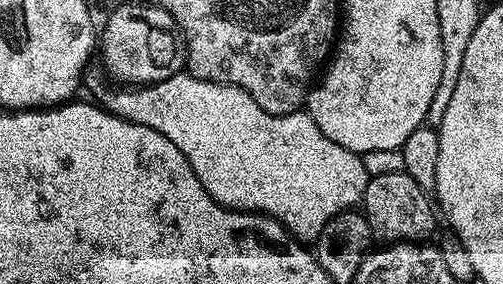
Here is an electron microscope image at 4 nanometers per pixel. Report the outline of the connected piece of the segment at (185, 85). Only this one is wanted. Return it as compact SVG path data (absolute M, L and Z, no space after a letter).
M188 73L172 75L167 77L167 81L159 81L158 83L117 85L114 91L105 87L95 96L95 99L100 106L112 115L123 117L135 125L147 125L147 129L155 129L155 133L163 133L163 137L167 137L167 141L171 141L171 145L175 145L175 149L179 149L179 153L183 153L183 157L187 157L191 169L195 169L195 177L199 177L203 189L207 189L207 193L219 205L229 207L232 211L251 211L262 215L272 215L274 219L278 219L285 226L285 230L294 239L302 244L312 244L319 237L319 233L323 233L323 225L327 225L327 221L331 221L331 217L335 217L344 211L354 210L365 198L365 190L371 178L371 171L365 168L366 160L351 149L343 149L343 145L335 145L335 141L323 137L319 125L315 125L315 121L311 121L311 117L304 110L293 111L289 115L272 115L263 109L259 109L259 101L255 101L255 97L248 95L243 88L233 87L230 83L203 81Z

